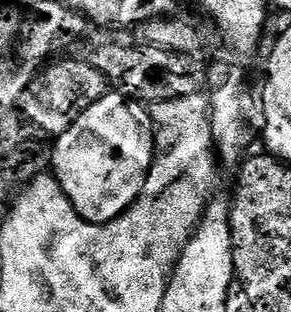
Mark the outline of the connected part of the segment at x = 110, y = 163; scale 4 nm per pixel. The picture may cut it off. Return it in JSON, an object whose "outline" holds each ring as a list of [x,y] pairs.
{"outline":[[[101,96],[76,117],[54,144],[53,175],[58,177],[58,185],[74,209],[88,222],[107,224],[115,220],[127,212],[142,193],[156,155],[152,116],[142,108],[145,107],[129,96]]]}

